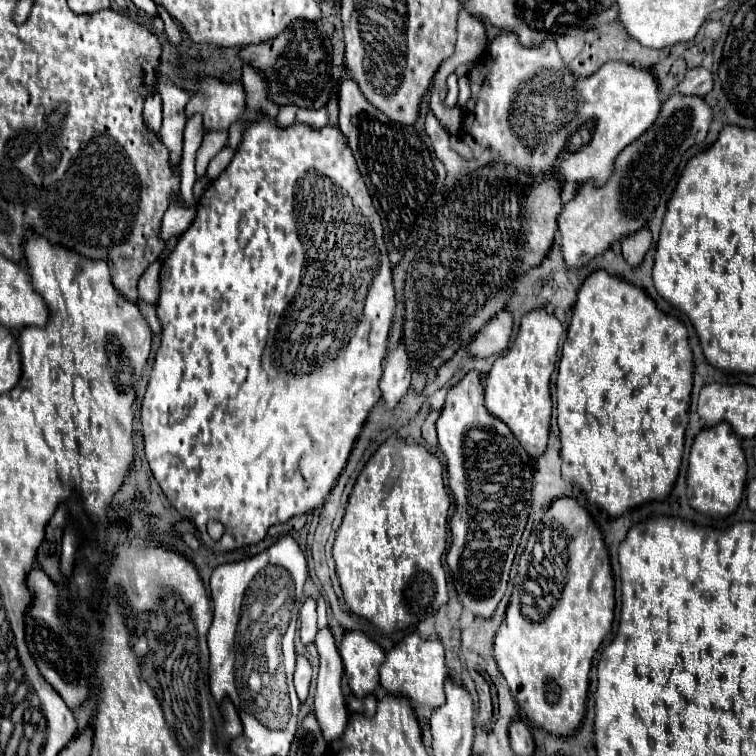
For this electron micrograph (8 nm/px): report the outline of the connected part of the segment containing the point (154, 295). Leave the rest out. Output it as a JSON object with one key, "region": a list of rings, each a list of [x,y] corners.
{"region":[[[151,264],[145,274],[145,294],[141,294],[147,302],[157,302],[159,298],[159,268],[157,264]]]}

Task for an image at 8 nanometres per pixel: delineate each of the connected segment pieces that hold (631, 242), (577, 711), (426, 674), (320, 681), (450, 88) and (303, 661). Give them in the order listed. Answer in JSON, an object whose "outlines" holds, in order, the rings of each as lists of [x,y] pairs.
{"outlines":[[[[643,228],[643,230],[635,232],[633,236],[625,238],[625,240],[621,242],[621,250],[623,250],[625,262],[627,262],[631,268],[637,268],[637,266],[643,262],[649,246],[651,246],[651,232],[649,232],[649,228]]],[[[557,498],[545,512],[543,522],[529,534],[527,546],[517,564],[505,626],[499,626],[493,642],[497,666],[531,724],[549,730],[549,734],[573,734],[577,730],[585,714],[589,688],[587,672],[591,670],[595,650],[611,632],[613,608],[613,576],[601,530],[577,500]]],[[[409,634],[399,646],[395,646],[389,654],[383,666],[379,668],[381,674],[381,686],[389,694],[407,696],[411,702],[419,706],[443,706],[445,694],[443,684],[447,680],[447,666],[445,666],[445,654],[439,640],[423,640],[419,634]]],[[[323,628],[317,632],[315,638],[315,646],[319,650],[319,658],[321,658],[321,668],[319,668],[319,676],[317,676],[317,690],[315,690],[315,702],[313,702],[313,714],[321,726],[321,734],[327,742],[337,740],[347,722],[349,722],[349,710],[345,706],[345,696],[341,692],[341,676],[343,676],[343,664],[341,664],[341,656],[339,650],[333,642],[333,634],[329,628]]],[[[451,74],[447,78],[447,93],[445,96],[445,105],[448,107],[453,107],[457,104],[457,94],[459,94],[459,88],[457,88],[457,76]]],[[[297,656],[297,668],[295,668],[295,690],[301,702],[305,702],[307,692],[309,692],[309,684],[311,684],[311,664],[305,656]]]]}

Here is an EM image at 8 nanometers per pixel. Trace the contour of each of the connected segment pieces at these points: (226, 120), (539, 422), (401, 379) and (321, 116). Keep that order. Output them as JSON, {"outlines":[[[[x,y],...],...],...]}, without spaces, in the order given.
{"outlines":[[[[201,78],[199,80],[199,92],[189,92],[189,94],[191,94],[191,100],[187,104],[187,116],[201,112],[205,130],[229,128],[235,120],[239,120],[239,116],[245,110],[245,90],[243,90],[241,82],[223,84],[223,82],[213,80],[213,78]]],[[[543,308],[525,314],[513,346],[495,360],[491,372],[485,376],[485,408],[509,426],[519,444],[533,458],[541,456],[547,448],[551,420],[549,378],[557,360],[559,336],[559,320],[547,314]]],[[[397,342],[395,350],[389,354],[385,368],[383,368],[383,376],[379,382],[381,388],[381,400],[385,404],[387,410],[393,410],[401,396],[409,390],[411,386],[411,368],[409,368],[409,356],[405,352],[405,346],[401,342]]],[[[297,110],[295,114],[295,122],[297,124],[305,124],[305,126],[313,126],[313,128],[321,128],[327,124],[327,110]]]]}

